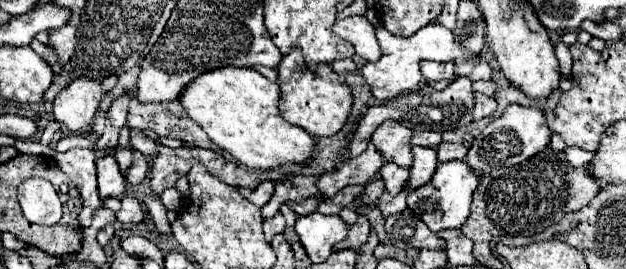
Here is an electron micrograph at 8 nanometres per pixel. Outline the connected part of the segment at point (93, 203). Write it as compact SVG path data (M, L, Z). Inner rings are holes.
M74 148L64 154L58 152L54 160L82 194L84 208L80 212L80 226L88 228L92 222L92 214L102 206L102 200L98 196L98 186L96 186L96 168L94 168L96 154L92 150Z

